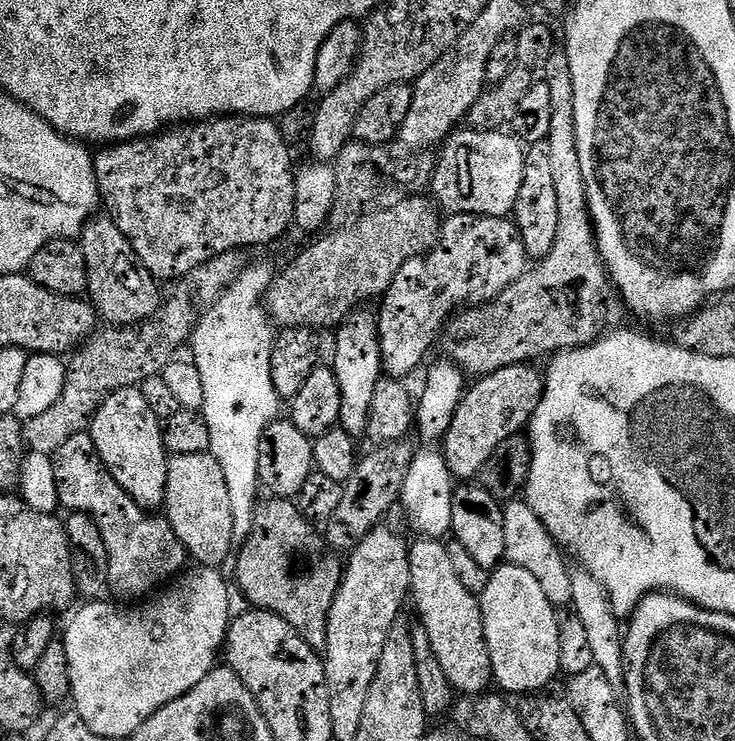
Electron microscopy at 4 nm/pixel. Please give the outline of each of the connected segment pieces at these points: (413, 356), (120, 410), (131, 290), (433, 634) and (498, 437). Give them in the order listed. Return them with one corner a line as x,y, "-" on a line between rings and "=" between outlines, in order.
503,216
473,219
449,244
441,243
431,252
406,262
378,311
384,372
392,378
408,378
404,376
410,375
427,358
432,343
439,336
441,339
457,310
499,300
525,279
528,263
524,237
512,220
=
139,387
119,388
107,397
90,420
90,435
96,444
108,473
145,510
160,510
168,498
168,462
170,453
164,447
162,420
156,417
152,404
=
93,219
82,233
84,257
88,263
91,303
98,309
99,315
108,320
115,318
116,304
120,304
124,312
155,313
162,303
162,295
156,289
156,277
149,274
144,263
136,257
132,251
132,243
126,238
126,234
122,234
115,219
100,219
=
420,538
410,548
412,558
411,599
416,599
422,631
428,636
449,685
457,693
484,694
493,683
492,659
484,633
484,610
481,601
464,585
452,556
439,539
=
528,364
503,368
493,376
485,376
467,389
453,418
453,424
442,440
442,453
453,477
460,482
472,482
492,460
492,455
503,449
513,438
519,437
531,425
541,400
544,399
546,380

